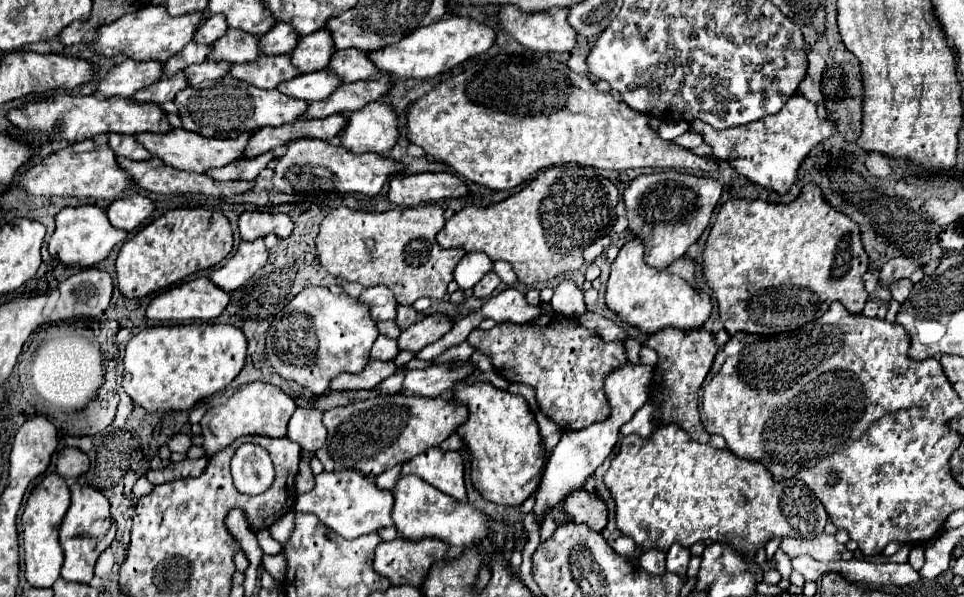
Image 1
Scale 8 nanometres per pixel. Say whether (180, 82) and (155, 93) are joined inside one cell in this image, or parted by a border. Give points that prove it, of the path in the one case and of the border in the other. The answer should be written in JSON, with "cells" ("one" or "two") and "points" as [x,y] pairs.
{"cells":"one","points":[[163,90]]}

